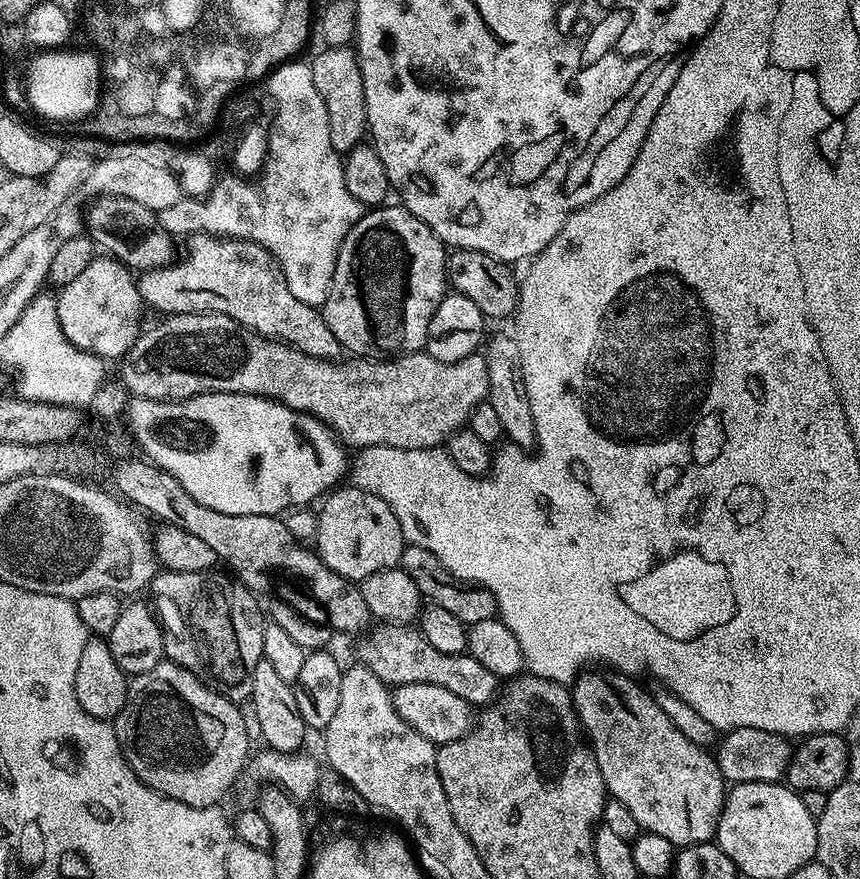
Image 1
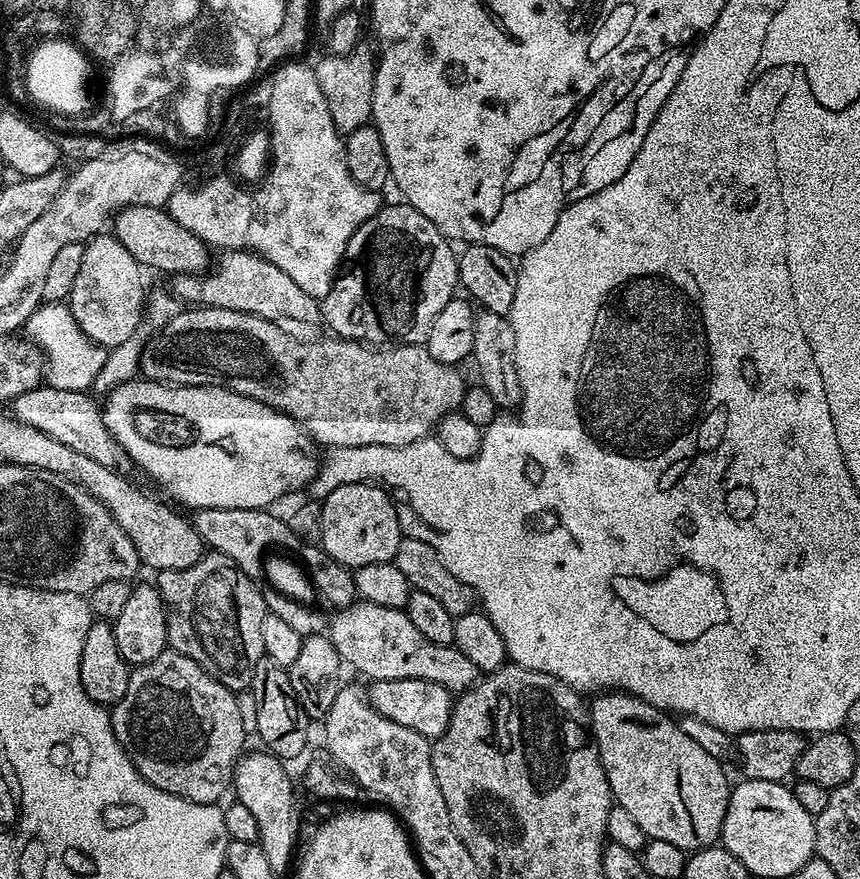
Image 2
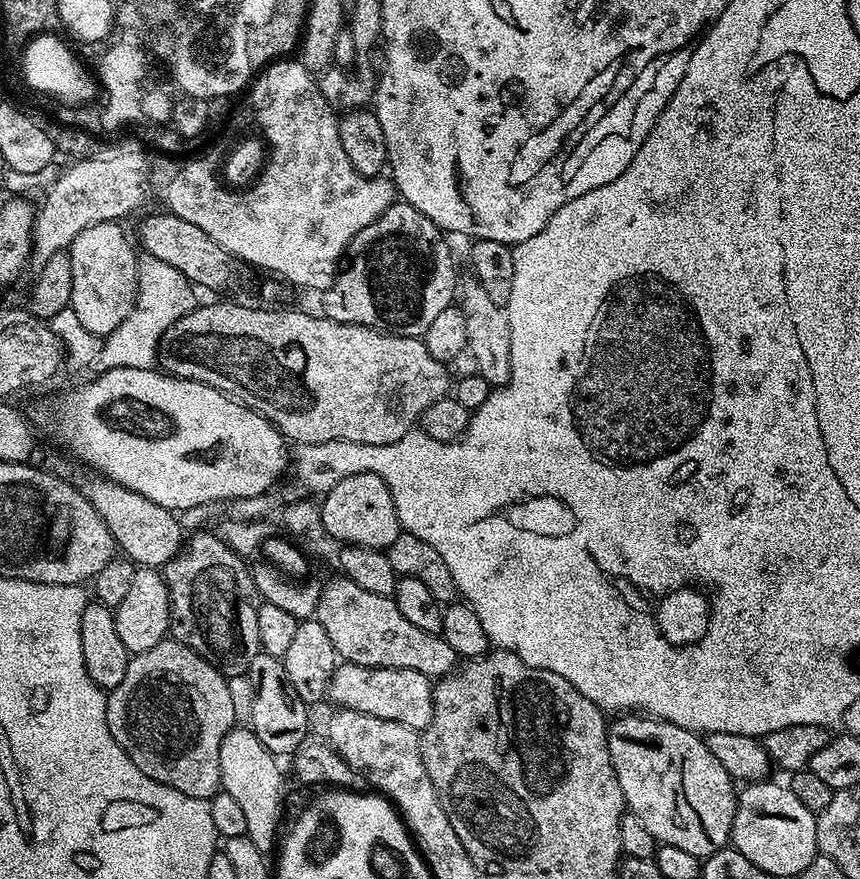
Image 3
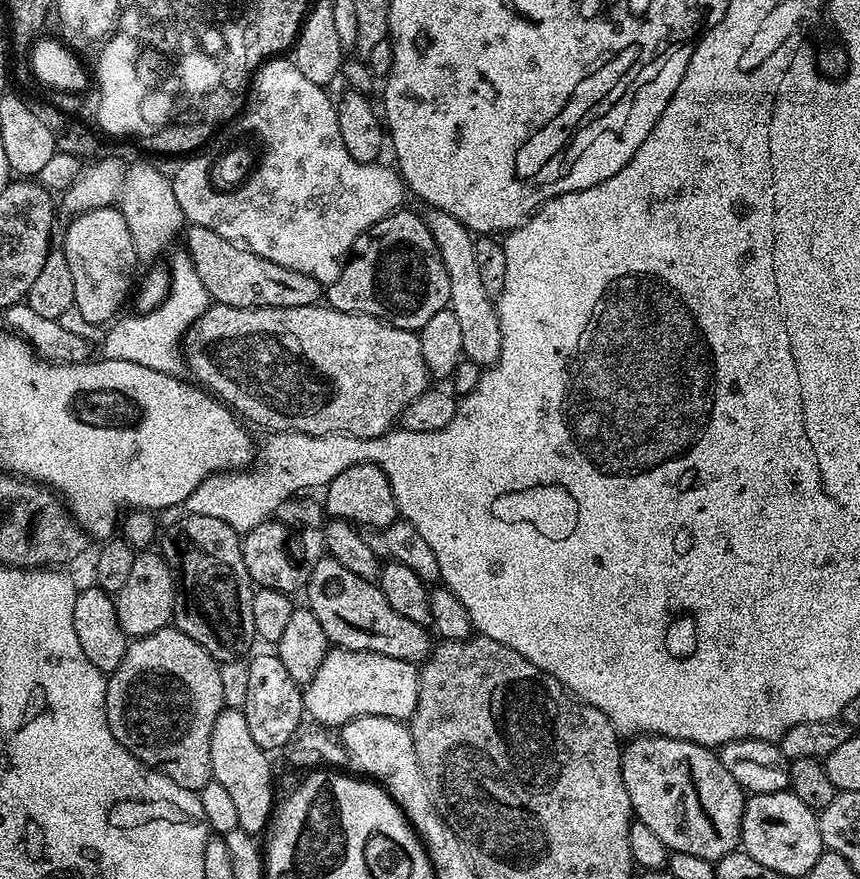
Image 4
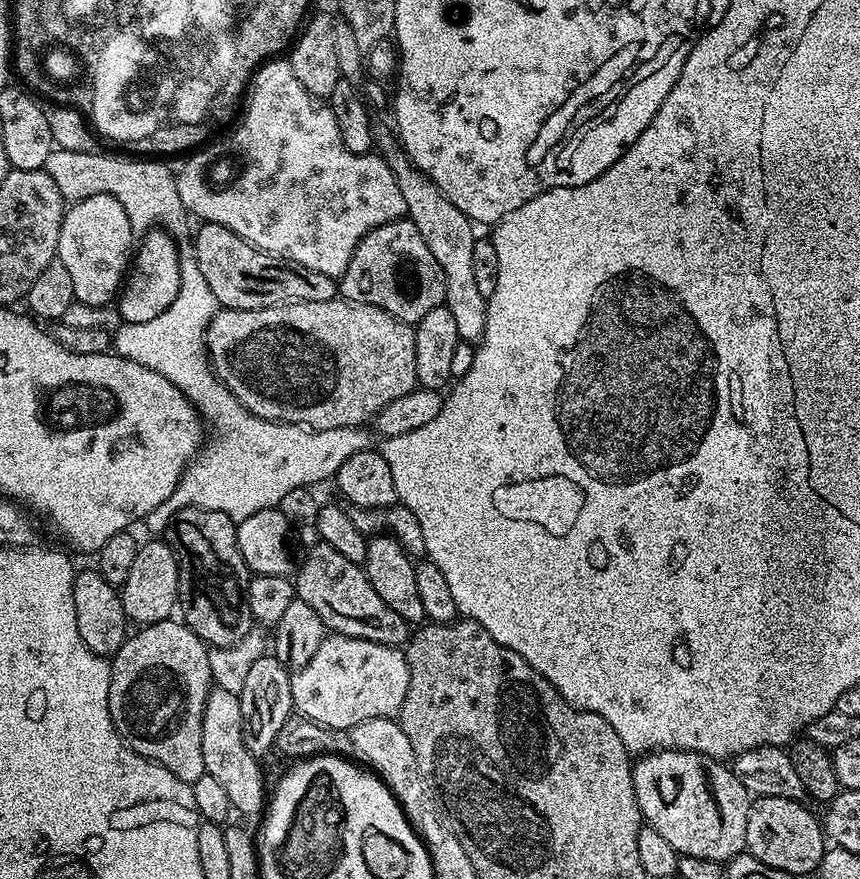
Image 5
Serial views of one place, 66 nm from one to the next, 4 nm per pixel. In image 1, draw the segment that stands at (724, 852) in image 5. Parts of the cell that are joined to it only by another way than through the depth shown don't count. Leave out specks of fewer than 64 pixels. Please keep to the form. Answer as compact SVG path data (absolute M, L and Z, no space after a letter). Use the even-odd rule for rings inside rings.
M584 670L576 677L570 688L572 701L580 719L580 727L584 729L585 737L592 746L592 752L598 762L598 770L602 770L602 778L604 779L604 785L608 787L608 795L611 799L622 802L622 806L628 807L630 814L634 814L634 818L638 818L640 827L645 832L662 834L662 838L670 838L670 842L677 846L709 843L716 835L716 827L724 809L724 797L726 795L726 781L716 764L715 755L707 747L700 747L695 745L694 742L690 742L686 735L682 734L677 726L674 726L674 722L663 713L662 708L655 701L653 693L648 690L643 692L628 676L631 675L625 674L620 670Z

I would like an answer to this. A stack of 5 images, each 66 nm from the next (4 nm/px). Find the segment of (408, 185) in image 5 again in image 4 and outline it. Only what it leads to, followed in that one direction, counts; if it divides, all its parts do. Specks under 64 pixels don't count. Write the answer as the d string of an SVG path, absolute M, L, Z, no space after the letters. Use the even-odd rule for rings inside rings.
M429 209L425 213L427 228L442 254L442 262L449 275L449 308L461 327L463 352L481 368L491 367L496 363L501 352L500 320L497 318L495 301L486 294L482 283L482 274L475 261L473 233L462 226L456 218L444 211Z

